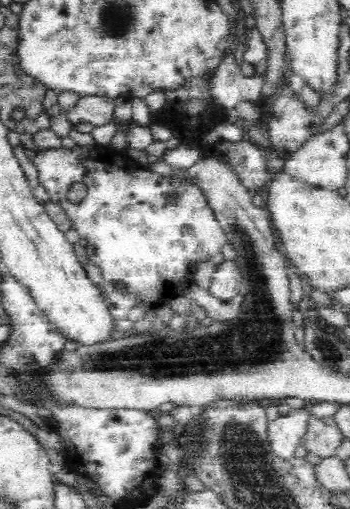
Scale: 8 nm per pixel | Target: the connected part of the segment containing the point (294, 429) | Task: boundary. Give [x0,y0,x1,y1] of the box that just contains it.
[268,406,311,459]

